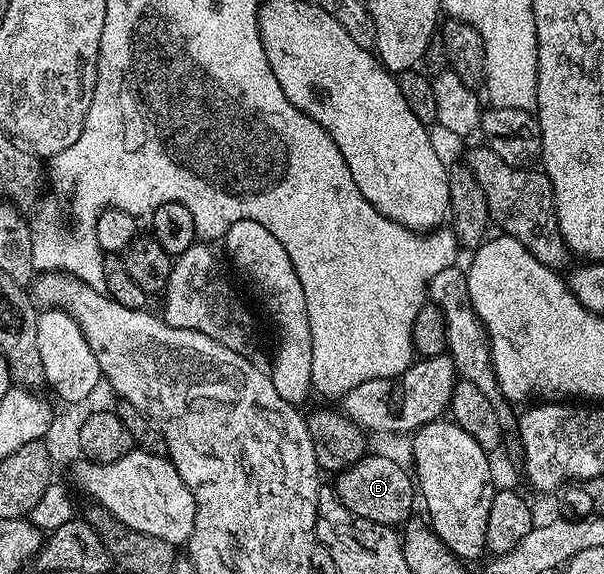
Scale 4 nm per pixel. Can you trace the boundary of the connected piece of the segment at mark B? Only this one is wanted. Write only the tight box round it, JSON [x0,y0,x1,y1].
[337,454,416,525]

